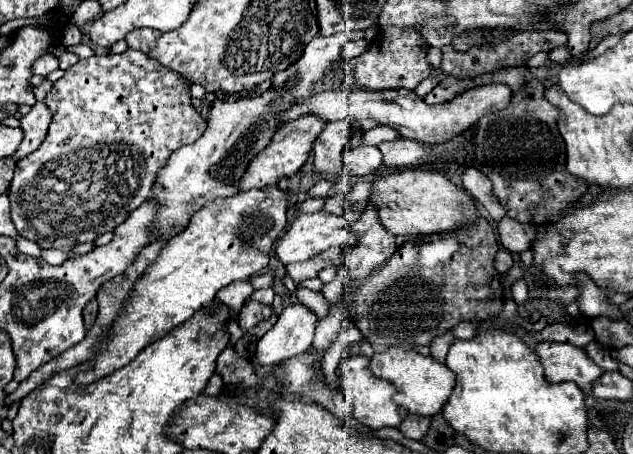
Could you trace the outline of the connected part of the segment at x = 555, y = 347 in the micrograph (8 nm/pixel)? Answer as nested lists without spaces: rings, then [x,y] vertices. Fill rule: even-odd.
[[[540,342],[534,348],[548,382],[574,382],[584,394],[590,394],[592,384],[604,372],[598,368],[582,348],[564,342]]]

